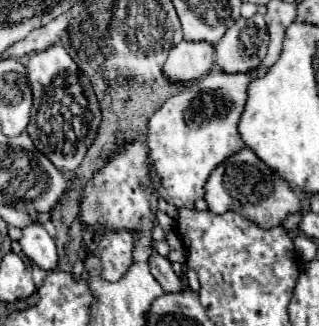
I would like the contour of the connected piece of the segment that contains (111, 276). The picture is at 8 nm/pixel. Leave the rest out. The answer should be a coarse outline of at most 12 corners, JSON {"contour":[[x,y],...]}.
{"contour":[[107,231],[97,249],[101,279],[117,281],[133,265],[137,233]]}

